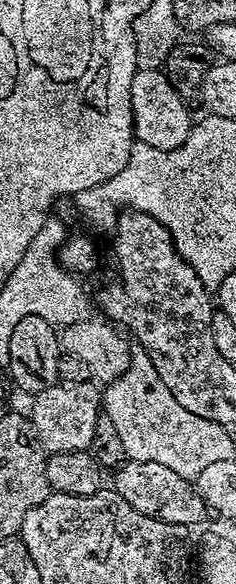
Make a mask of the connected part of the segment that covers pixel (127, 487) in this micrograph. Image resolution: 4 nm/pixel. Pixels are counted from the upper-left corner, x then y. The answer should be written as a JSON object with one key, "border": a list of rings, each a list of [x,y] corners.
{"border":[[[126,460],[114,472],[113,489],[139,513],[182,527],[199,524],[209,513],[198,488],[183,475],[157,461]]]}

